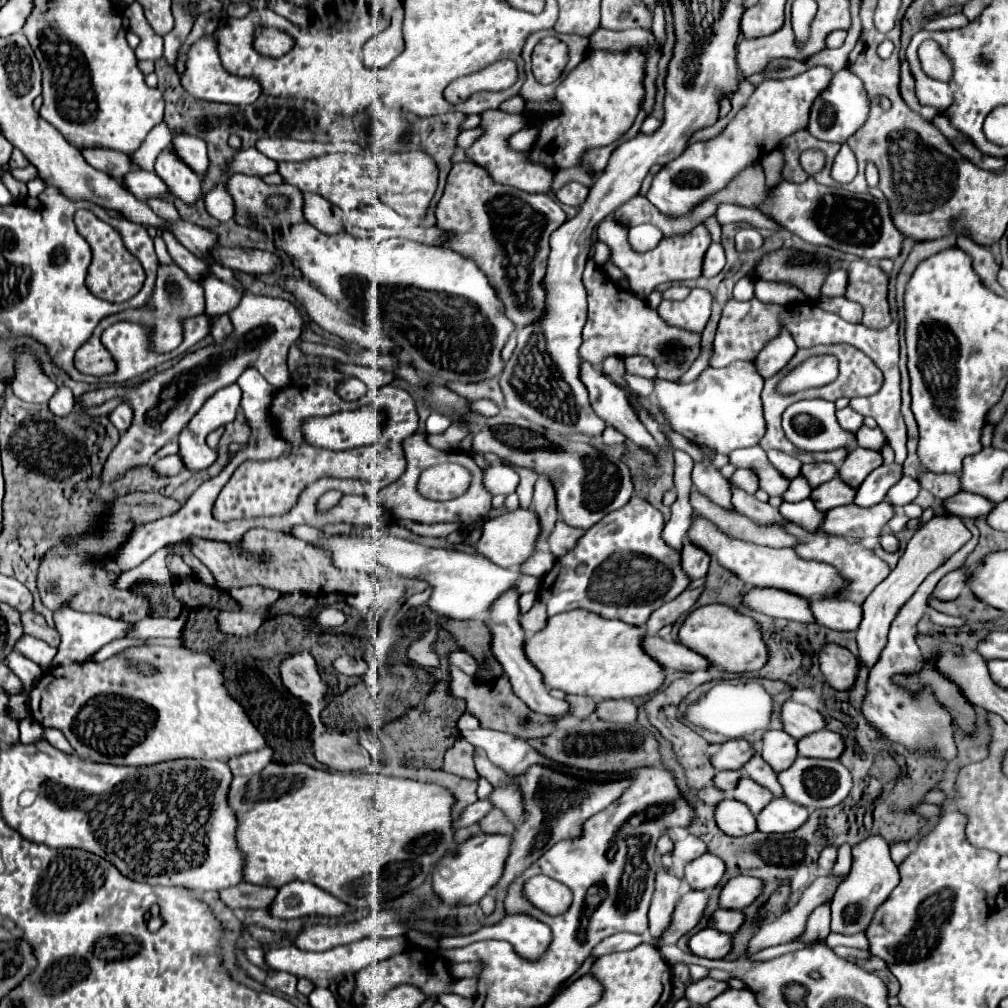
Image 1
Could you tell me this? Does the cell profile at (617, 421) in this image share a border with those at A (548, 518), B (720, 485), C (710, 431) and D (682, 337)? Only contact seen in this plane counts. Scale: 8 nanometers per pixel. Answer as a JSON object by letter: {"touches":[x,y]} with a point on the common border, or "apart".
{"A":"apart","B":"apart","C":"apart","D":{"touches":[590,363]}}

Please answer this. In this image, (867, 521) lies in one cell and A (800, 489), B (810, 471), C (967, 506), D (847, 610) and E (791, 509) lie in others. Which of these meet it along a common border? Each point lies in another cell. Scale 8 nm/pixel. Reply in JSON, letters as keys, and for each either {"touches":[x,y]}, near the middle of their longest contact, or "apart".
{"A":"apart","B":"apart","C":"apart","D":"apart","E":{"touches":[821,522]}}

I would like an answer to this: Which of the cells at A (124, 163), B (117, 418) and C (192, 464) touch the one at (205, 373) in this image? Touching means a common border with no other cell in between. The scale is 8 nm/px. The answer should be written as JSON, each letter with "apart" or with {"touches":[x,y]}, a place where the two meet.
{"A":"apart","B":{"touches":[132,417]},"C":{"touches":[201,407]}}

